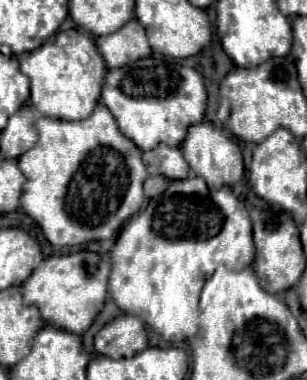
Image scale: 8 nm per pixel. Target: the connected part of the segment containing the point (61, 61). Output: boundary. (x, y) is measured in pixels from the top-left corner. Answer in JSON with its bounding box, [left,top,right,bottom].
[18,30,106,120]

